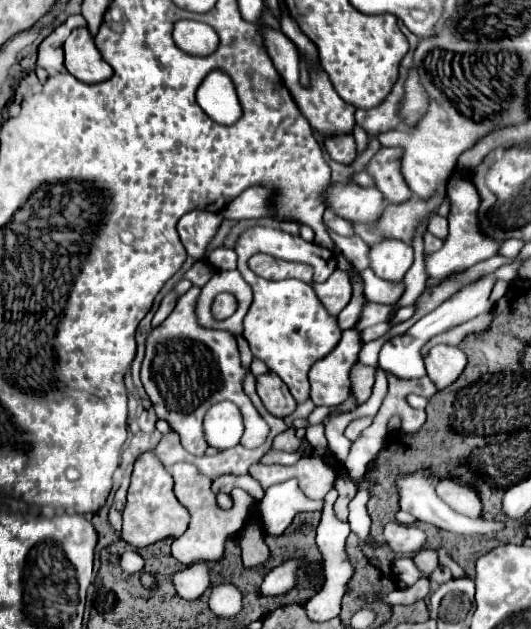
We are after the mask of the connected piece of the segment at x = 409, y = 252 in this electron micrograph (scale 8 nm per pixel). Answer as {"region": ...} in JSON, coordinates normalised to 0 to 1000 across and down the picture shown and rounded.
{"region":[[[725,380],[714,390],[699,393],[695,409],[706,437],[736,450],[755,450],[778,421],[778,396],[748,380]]]}

